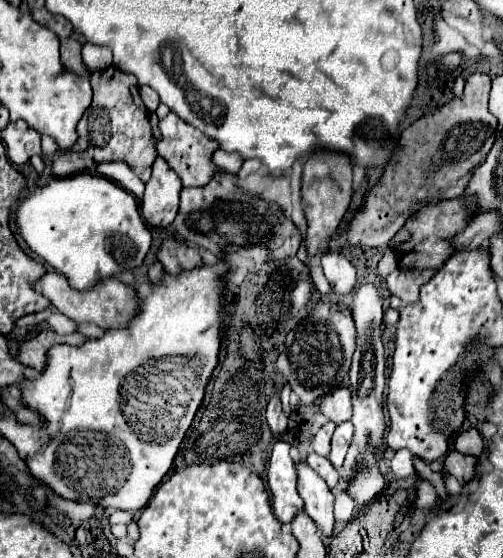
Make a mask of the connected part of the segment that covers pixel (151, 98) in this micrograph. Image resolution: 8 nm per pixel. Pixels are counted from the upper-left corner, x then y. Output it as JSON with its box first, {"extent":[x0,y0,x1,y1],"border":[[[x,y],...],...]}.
{"extent":[140,86,160,112],"border":[[[141,86],[140,87],[141,98],[149,112],[155,112],[158,105],[160,104],[159,95],[151,87]]]}

